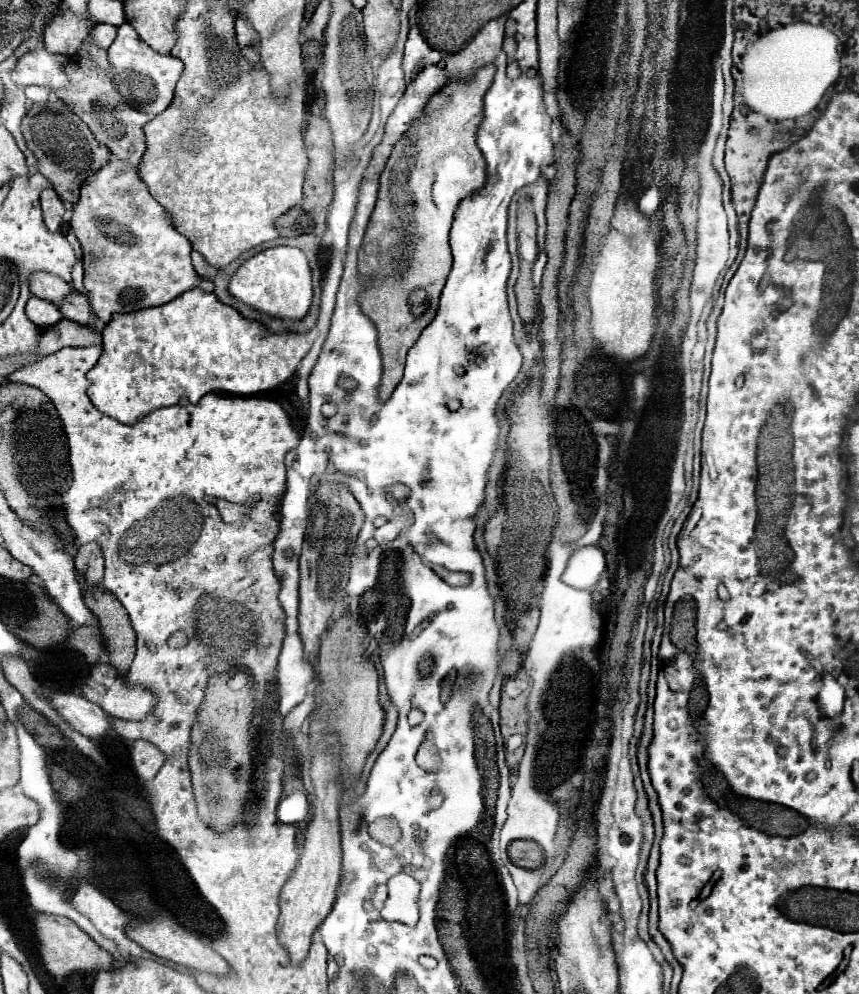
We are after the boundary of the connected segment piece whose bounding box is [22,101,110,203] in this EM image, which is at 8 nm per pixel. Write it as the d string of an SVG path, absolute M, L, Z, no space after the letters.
M52 101L50 107L32 105L22 121L22 135L28 143L28 149L38 159L38 171L52 183L58 197L68 203L78 201L80 185L98 173L98 169L102 169L110 159L110 149L100 145L86 123L80 121L72 111L66 111L62 101Z

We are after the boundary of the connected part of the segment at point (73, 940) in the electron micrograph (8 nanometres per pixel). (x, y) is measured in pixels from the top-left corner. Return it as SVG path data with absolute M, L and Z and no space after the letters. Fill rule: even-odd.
M38 913L36 915L36 933L38 933L38 941L40 941L42 961L44 961L46 969L56 977L64 977L64 975L76 973L76 971L94 973L94 971L112 971L114 969L112 955L108 951L102 951L94 939L90 939L74 921L70 921L66 917Z

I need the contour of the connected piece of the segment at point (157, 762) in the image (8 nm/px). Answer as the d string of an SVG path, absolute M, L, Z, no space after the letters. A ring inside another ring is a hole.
M138 739L134 743L134 747L132 747L132 763L134 763L134 769L136 769L136 773L138 773L138 777L142 781L152 779L160 771L160 767L164 765L164 761L166 761L164 753L156 745L152 745L150 741Z

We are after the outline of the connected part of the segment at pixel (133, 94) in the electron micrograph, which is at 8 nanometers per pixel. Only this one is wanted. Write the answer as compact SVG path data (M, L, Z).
M124 23L118 27L118 37L110 45L108 59L114 65L116 89L120 91L120 95L130 107L154 117L172 103L174 85L182 73L182 61L174 59L172 55L156 53L142 39L138 39L138 33L132 29L130 23Z

